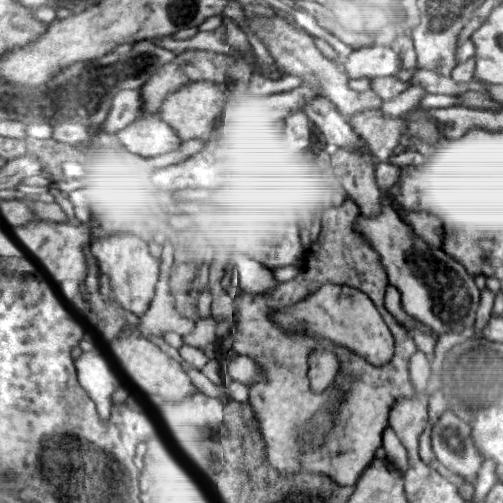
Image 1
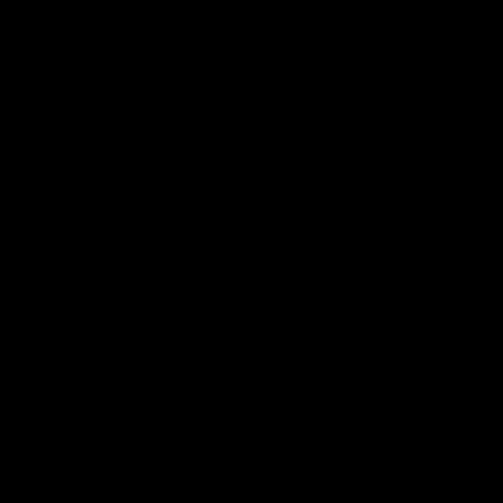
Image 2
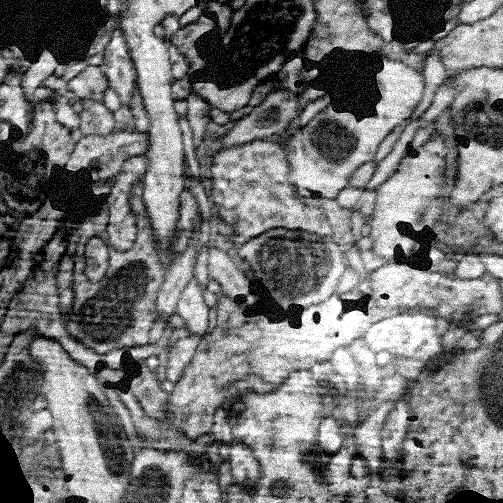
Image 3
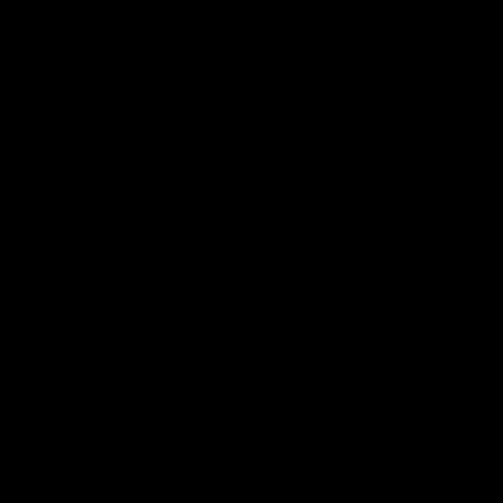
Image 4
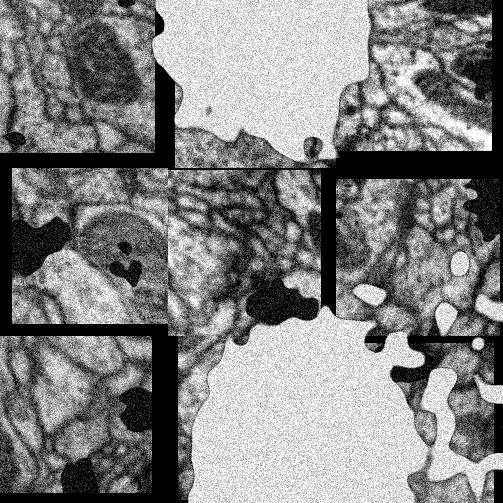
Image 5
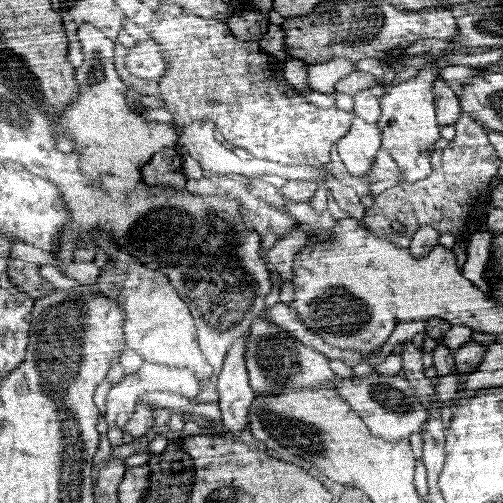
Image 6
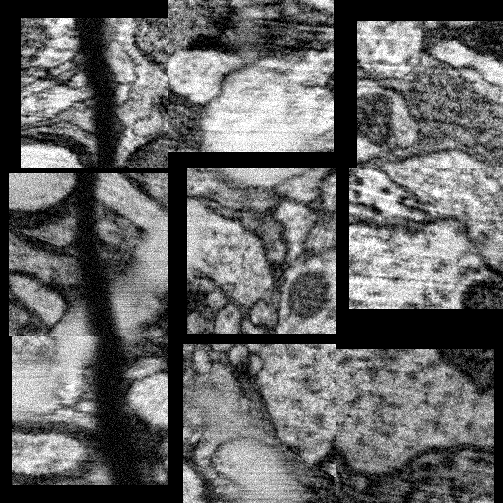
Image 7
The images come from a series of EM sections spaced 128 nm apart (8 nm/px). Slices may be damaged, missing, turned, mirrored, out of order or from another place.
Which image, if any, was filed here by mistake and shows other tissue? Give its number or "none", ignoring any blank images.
7

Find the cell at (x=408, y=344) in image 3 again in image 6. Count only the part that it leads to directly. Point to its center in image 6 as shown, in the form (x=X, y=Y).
(x=121, y=401)

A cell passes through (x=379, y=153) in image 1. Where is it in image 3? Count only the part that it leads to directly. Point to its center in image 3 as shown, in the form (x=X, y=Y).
(x=181, y=88)

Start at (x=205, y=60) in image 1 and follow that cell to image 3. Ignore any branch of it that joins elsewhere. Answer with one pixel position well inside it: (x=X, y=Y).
(x=118, y=312)

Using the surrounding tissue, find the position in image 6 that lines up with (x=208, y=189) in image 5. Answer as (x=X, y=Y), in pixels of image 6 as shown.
(x=283, y=164)

